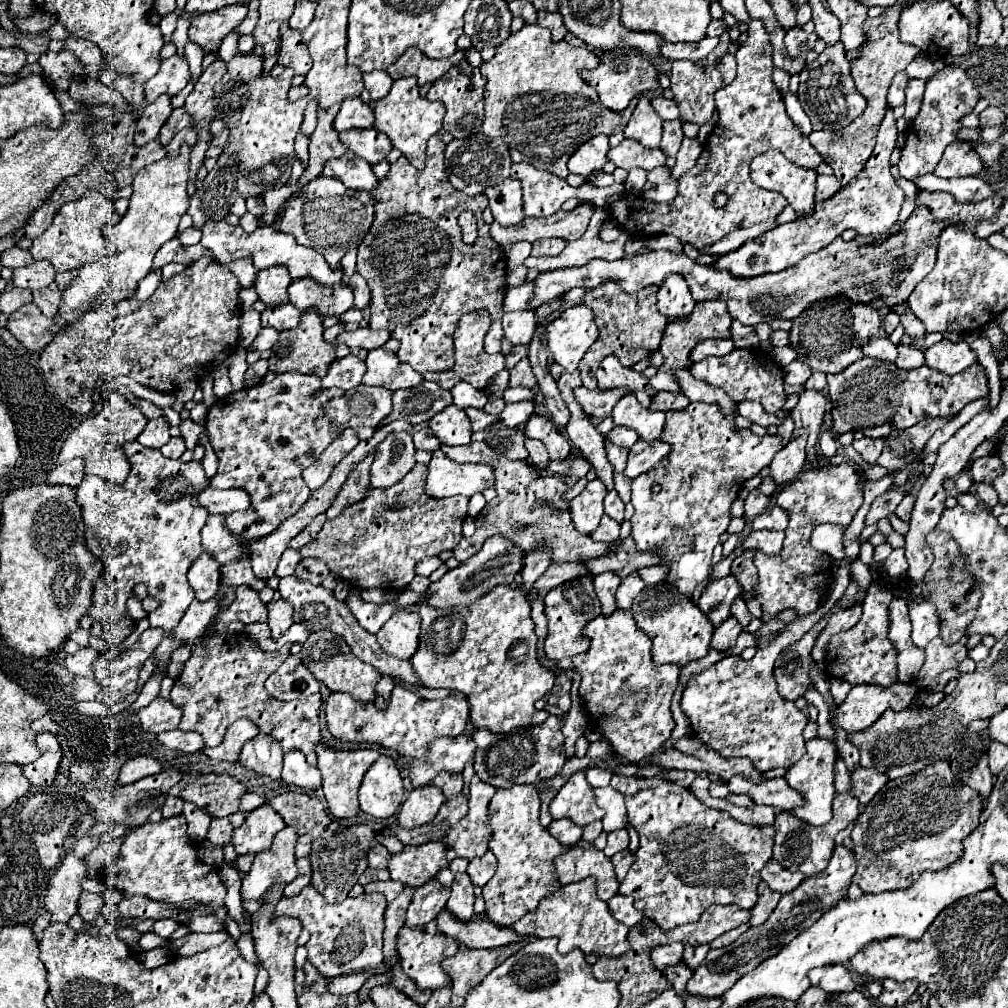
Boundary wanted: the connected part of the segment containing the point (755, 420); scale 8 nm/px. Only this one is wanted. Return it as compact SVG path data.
M742 402L742 404L738 404L738 414L752 420L752 424L760 424L764 428L768 428L770 424L776 424L776 426L782 424L782 420L778 416L768 414L758 402Z

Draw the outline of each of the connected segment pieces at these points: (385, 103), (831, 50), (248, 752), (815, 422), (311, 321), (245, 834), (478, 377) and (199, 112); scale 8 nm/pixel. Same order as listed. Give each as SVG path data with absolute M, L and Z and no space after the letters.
M400 78L394 80L390 92L372 104L376 122L374 128L382 134L386 134L392 142L394 148L398 148L414 168L424 168L424 154L426 154L426 142L432 138L436 132L442 128L442 118L444 118L444 104L442 102L430 102L428 98L422 98L418 94L418 84L416 78Z
M842 42L828 46L812 64L806 64L806 68L798 76L798 100L808 118L812 120L814 130L836 130L836 126L846 126L848 122L852 122L852 118L862 114L866 102L852 82L850 64L846 60Z
M258 734L256 738L248 740L240 752L240 766L254 770L258 774L270 776L280 780L282 772L282 750L274 738L266 734Z
M804 390L800 396L800 402L794 406L790 412L794 420L794 436L808 434L808 462L816 458L816 444L818 444L818 434L822 426L822 416L824 416L824 396L814 390Z
M306 310L300 322L300 330L280 332L278 342L272 346L272 356L268 358L268 370L274 374L296 370L302 374L316 374L318 378L324 378L328 372L328 366L336 356L334 356L334 344L324 342L322 332L324 328L322 328L320 314L316 314L316 310Z
M268 804L252 810L246 822L234 830L232 844L238 854L258 854L272 846L274 836L286 828L284 820Z
M474 310L474 312L468 312L460 318L458 326L456 326L456 332L454 332L454 348L456 348L456 364L452 370L448 372L426 372L422 374L426 380L434 380L438 382L442 388L446 390L452 390L452 386L458 382L458 380L464 380L468 384L472 384L474 388L478 390L484 390L488 380L500 372L504 368L504 354L496 354L496 356L490 356L484 352L482 348L482 340L488 332L488 328L492 326L492 318L488 314L488 310Z
M214 60L208 68L202 70L194 90L190 92L190 96L186 98L184 110L190 114L190 128L194 128L198 132L198 142L192 146L192 164L190 164L190 172L188 172L188 180L192 182L202 166L204 160L204 152L210 146L210 132L208 132L208 124L214 120L216 116L216 108L212 104L214 98L214 84L224 76L226 72L226 64L220 60Z

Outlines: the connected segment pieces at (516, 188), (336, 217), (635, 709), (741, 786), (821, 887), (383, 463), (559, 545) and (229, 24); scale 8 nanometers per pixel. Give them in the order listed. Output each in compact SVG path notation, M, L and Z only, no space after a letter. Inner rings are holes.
M506 178L504 182L486 188L484 194L490 200L492 216L500 226L514 226L524 218L522 190L520 190L520 182L516 182L514 178Z
M318 176L316 180L306 184L296 198L284 202L282 206L286 214L282 218L280 230L292 234L298 244L320 252L330 266L338 266L338 262L350 248L360 246L376 216L376 200L370 192L348 190L342 182L326 176Z
M614 610L610 616L596 616L586 624L584 636L590 638L590 650L582 656L574 656L574 670L580 674L580 698L586 708L586 716L596 726L596 730L608 738L616 752L628 752L628 762L640 762L646 754L658 750L674 728L674 718L670 712L670 702L678 684L678 666L652 666L650 638L636 628L630 610Z
M734 776L728 782L728 788L736 794L750 796L756 804L774 806L774 810L794 810L804 806L804 796L800 796L798 790L790 788L786 778L772 778L762 782L746 782L742 776Z
M836 846L828 866L820 874L814 874L814 876L806 878L804 882L800 882L800 886L796 890L784 894L782 900L778 902L778 906L774 908L772 916L762 926L748 928L748 932L744 932L730 946L710 950L706 954L704 962L694 970L692 978L688 980L686 992L692 994L692 996L700 996L700 998L718 998L718 996L722 996L726 990L730 990L734 986L734 982L740 976L754 970L762 960L778 954L778 950L784 944L788 944L800 932L810 928L826 910L836 906L836 902L842 900L848 894L850 878L852 878L854 872L856 872L856 860L854 860L852 850L846 848L846 846Z
M390 432L376 450L376 458L370 468L372 488L388 488L400 482L414 466L414 444L410 432Z
M470 442L466 446L442 446L442 452L456 460L456 462L474 462L474 464L488 464L494 468L494 490L496 498L486 504L480 514L476 516L476 532L470 538L462 538L458 546L454 548L454 558L458 562L468 560L474 556L484 540L490 536L502 534L506 540L516 544L524 554L532 550L548 550L552 554L552 564L564 564L564 562L584 562L590 558L600 558L610 552L610 544L606 542L594 542L590 536L578 534L572 526L568 500L564 500L570 486L562 482L558 476L538 476L536 468L528 460L511 461L502 454L492 452L486 442Z
M238 2L222 6L214 12L192 16L188 38L202 46L204 52L214 52L220 46L222 38L245 19L249 9L250 4Z

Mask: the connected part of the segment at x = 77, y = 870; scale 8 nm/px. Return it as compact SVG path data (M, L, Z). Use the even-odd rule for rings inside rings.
M72 852L66 854L54 876L48 884L48 894L44 898L44 906L52 916L52 924L62 922L68 924L68 920L76 914L76 902L80 896L80 880L86 874L84 860L78 860Z

